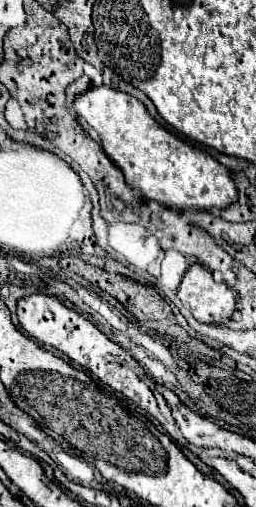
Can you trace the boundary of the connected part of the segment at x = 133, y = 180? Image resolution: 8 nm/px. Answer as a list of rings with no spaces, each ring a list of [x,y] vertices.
[[[101,85],[101,87],[91,87],[89,91],[77,95],[73,101],[73,109],[75,109],[75,117],[77,117],[77,123],[81,125],[81,129],[103,147],[107,157],[123,171],[127,185],[131,189],[137,189],[145,201],[157,201],[157,203],[161,203],[169,209],[177,209],[177,211],[225,209],[227,205],[237,201],[237,187],[235,187],[229,171],[219,161],[215,161],[207,153],[199,151],[199,147],[185,143],[183,139],[175,137],[171,131],[161,127],[147,113],[145,105],[141,101],[137,101],[135,97]]]

